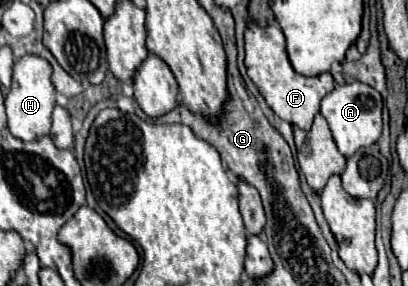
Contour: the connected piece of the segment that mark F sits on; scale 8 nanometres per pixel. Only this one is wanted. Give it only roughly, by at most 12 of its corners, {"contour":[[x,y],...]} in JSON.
{"contour":[[273,23],[247,27],[245,67],[283,121],[309,131],[331,73],[295,73]]}

